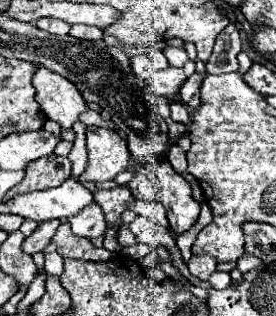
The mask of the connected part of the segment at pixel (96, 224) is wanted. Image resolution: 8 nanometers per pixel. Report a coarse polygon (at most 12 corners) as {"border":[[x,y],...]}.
{"border":[[98,203],[86,205],[68,223],[78,237],[100,237],[106,231]]}

